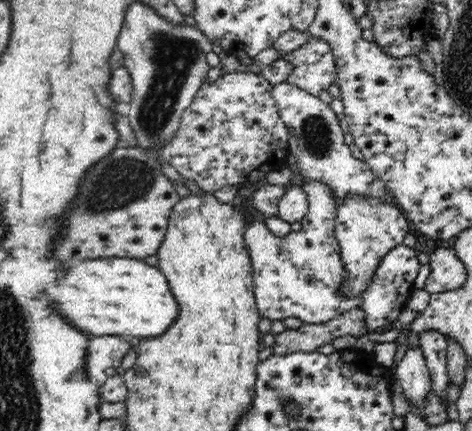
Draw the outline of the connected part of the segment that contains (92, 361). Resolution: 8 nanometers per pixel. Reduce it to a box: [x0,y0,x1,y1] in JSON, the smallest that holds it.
[84,337,132,387]

